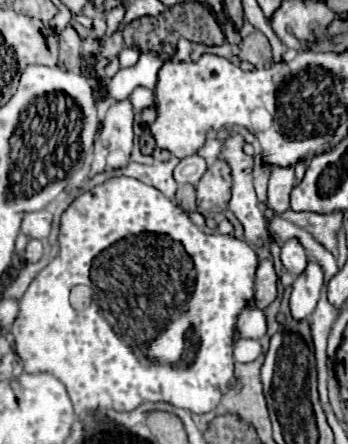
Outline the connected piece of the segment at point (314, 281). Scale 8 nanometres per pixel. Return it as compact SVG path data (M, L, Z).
M310 260L306 270L296 276L292 284L292 296L290 296L290 310L296 320L308 318L312 310L316 308L316 302L320 298L324 286L324 272L316 260Z

